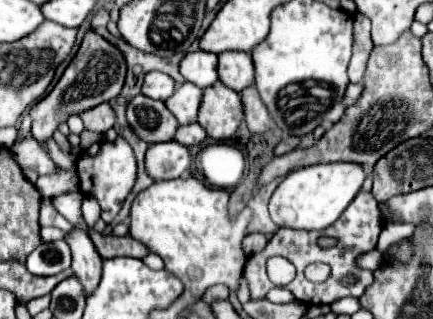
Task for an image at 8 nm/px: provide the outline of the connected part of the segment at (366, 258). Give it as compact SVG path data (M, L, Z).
M372 250L372 252L368 252L368 254L362 254L362 256L358 258L358 264L360 264L362 268L368 268L368 270L378 270L378 268L382 268L382 264L384 264L382 252L380 252L380 250Z

